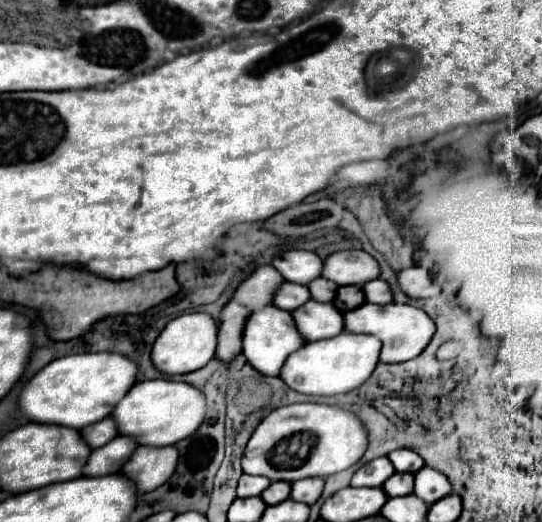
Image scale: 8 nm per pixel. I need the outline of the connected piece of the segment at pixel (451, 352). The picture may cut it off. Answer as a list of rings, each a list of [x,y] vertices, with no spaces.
[[[445,341],[439,349],[437,349],[437,359],[453,359],[461,353],[461,343],[459,341]]]

